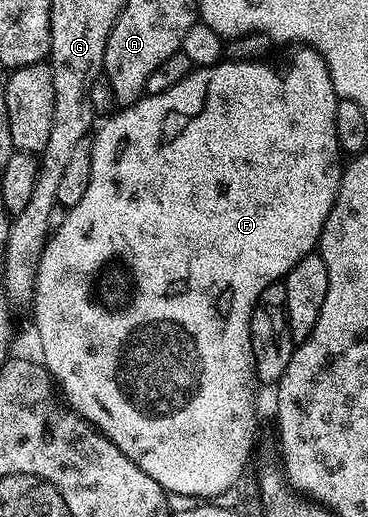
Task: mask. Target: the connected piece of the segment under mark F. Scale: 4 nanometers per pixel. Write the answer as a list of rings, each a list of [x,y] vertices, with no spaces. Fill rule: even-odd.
[[[304,45],[298,46],[294,51],[297,52],[282,67],[268,67],[265,63],[228,63],[228,61],[222,61],[215,64],[214,67],[196,68],[190,71],[186,79],[179,81],[179,85],[171,85],[171,89],[167,89],[163,93],[145,95],[136,103],[122,106],[116,113],[109,115],[102,122],[105,124],[102,127],[100,124],[92,136],[91,181],[87,185],[87,193],[83,193],[79,205],[70,207],[64,212],[65,220],[62,223],[60,220],[56,224],[55,230],[50,234],[49,242],[45,244],[43,249],[43,257],[39,261],[31,312],[33,311],[33,319],[37,322],[37,339],[41,342],[42,357],[40,356],[40,358],[43,360],[44,366],[48,367],[49,374],[53,376],[64,402],[82,419],[93,424],[102,435],[106,435],[136,467],[143,469],[143,473],[147,473],[147,477],[154,479],[168,494],[190,494],[211,501],[217,494],[223,493],[225,489],[242,482],[241,474],[244,473],[245,466],[249,463],[249,454],[253,451],[253,434],[257,431],[257,399],[253,396],[257,374],[253,368],[253,350],[249,336],[251,313],[253,306],[257,304],[257,292],[262,291],[268,284],[278,282],[288,273],[289,268],[297,264],[305,255],[314,254],[315,248],[321,241],[321,230],[327,221],[327,213],[331,213],[331,205],[337,196],[339,178],[337,155],[339,156],[339,148],[336,135],[336,107],[338,97],[323,56],[313,48]]]

